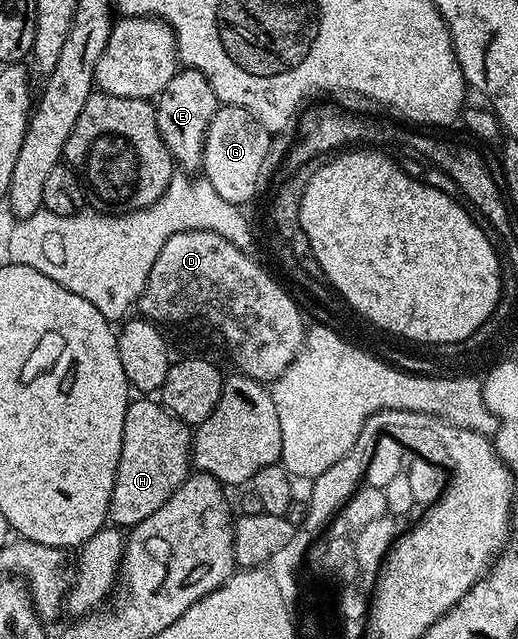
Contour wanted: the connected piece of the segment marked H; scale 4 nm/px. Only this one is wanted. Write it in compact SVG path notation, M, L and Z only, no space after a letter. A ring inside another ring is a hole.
M133 399L130 400L127 407L127 415L123 419L123 447L121 448L121 458L119 459L119 467L117 468L117 478L113 484L111 491L111 503L109 504L108 520L117 527L132 527L143 523L143 519L147 519L147 515L155 515L155 511L159 511L159 507L163 507L163 503L167 503L167 499L171 499L171 495L179 488L186 477L191 473L191 429L185 422L180 421L174 413L169 413L165 406L153 399Z

